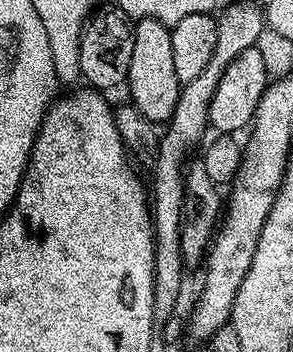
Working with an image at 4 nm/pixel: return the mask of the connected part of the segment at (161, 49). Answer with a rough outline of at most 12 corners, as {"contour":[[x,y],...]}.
{"contour":[[135,24],[125,88],[150,122],[171,119],[180,92],[171,28]]}

